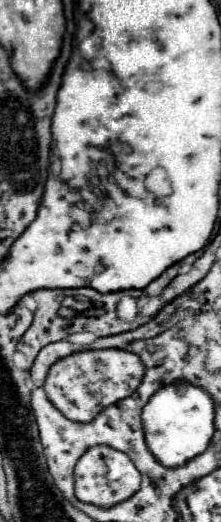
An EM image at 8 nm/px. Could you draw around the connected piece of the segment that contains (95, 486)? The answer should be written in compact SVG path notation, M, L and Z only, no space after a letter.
M92 446L86 452L86 466L74 468L74 486L76 486L76 498L94 506L114 506L118 502L124 502L134 494L140 486L140 472L136 470L134 462L120 450L114 450L110 446Z

